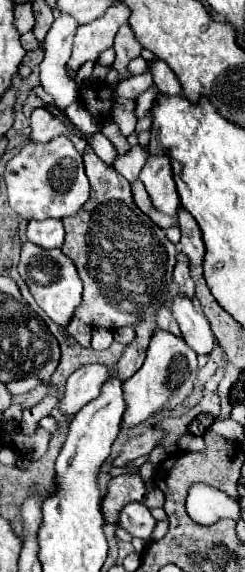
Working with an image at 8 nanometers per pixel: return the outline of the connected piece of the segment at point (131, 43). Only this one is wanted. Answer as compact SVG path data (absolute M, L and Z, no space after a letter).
M127 23L119 29L119 33L117 33L117 37L115 37L113 49L117 51L117 57L115 57L115 61L113 61L111 67L119 71L119 81L129 79L131 75L127 73L127 65L129 65L129 61L131 61L133 57L139 57L139 53L141 53L143 47L141 47L141 43L137 41L133 29L131 29Z

